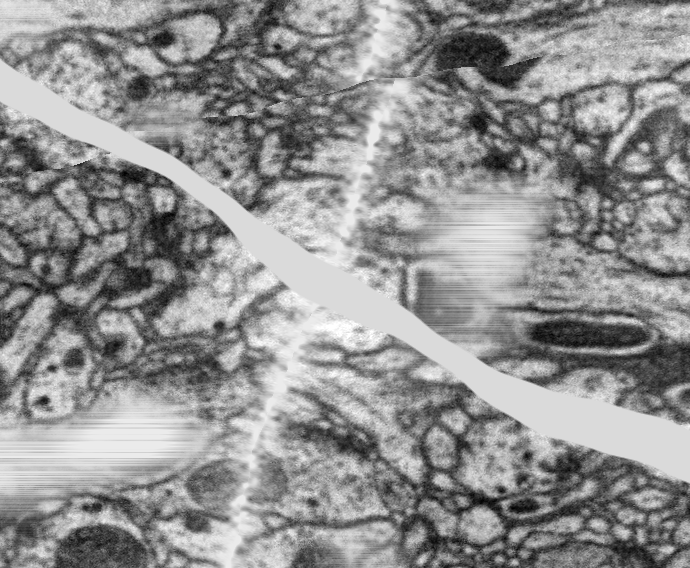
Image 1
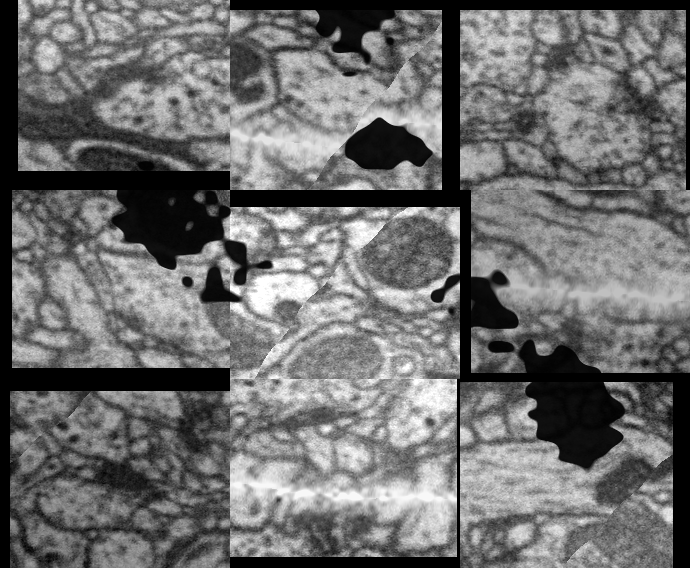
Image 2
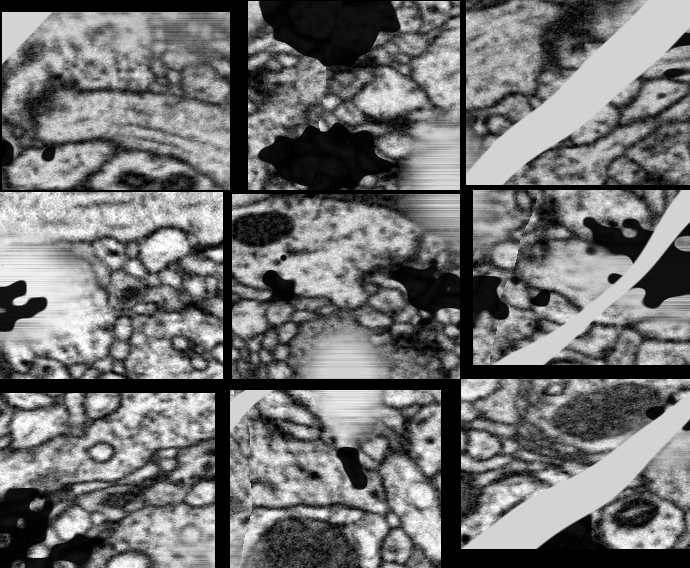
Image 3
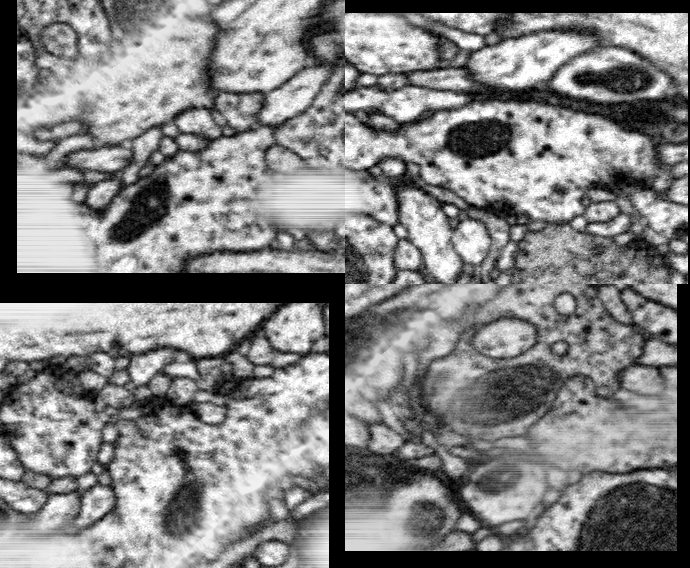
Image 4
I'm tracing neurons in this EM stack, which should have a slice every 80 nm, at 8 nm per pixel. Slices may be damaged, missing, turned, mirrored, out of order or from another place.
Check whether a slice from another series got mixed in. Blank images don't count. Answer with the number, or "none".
none

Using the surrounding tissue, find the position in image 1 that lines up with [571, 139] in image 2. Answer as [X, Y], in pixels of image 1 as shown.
[90, 78]

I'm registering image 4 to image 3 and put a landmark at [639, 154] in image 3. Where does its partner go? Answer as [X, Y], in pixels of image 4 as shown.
[300, 144]

